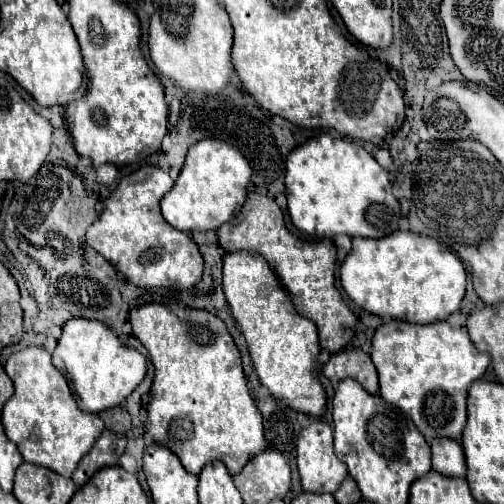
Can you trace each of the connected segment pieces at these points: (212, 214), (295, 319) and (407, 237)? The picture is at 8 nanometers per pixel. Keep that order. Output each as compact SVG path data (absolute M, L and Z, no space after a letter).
M203 139L189 147L185 165L175 181L173 189L161 201L163 219L185 233L193 231L217 231L223 223L231 221L247 195L247 183L251 179L251 167L241 151L233 149L225 141Z
M255 251L225 255L223 293L233 319L239 323L239 329L247 339L251 361L261 383L275 399L283 401L293 411L321 417L325 411L325 391L317 377L317 355L321 351L317 327L311 319L305 319L295 311L289 293L269 269L263 255Z
M395 231L383 239L353 239L353 249L341 265L341 287L361 309L377 317L399 319L407 323L435 323L447 319L451 313L459 311L465 297L465 267L447 245L437 243L431 237L415 235L407 231Z

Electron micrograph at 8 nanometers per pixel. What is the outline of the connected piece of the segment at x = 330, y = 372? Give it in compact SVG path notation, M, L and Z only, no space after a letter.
M345 349L341 353L331 355L329 363L323 367L323 375L333 383L339 383L349 377L359 381L367 393L379 393L375 365L371 363L371 357L365 355L361 349Z

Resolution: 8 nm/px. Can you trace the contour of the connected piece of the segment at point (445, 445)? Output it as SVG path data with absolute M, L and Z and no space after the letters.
M431 441L433 469L445 477L465 479L467 467L463 457L463 447L457 441Z

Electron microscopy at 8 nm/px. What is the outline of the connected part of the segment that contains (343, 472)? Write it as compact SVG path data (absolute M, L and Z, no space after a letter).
M313 421L305 427L297 439L297 467L303 491L311 493L335 493L341 481L347 477L347 465L333 453L333 431L327 423Z

